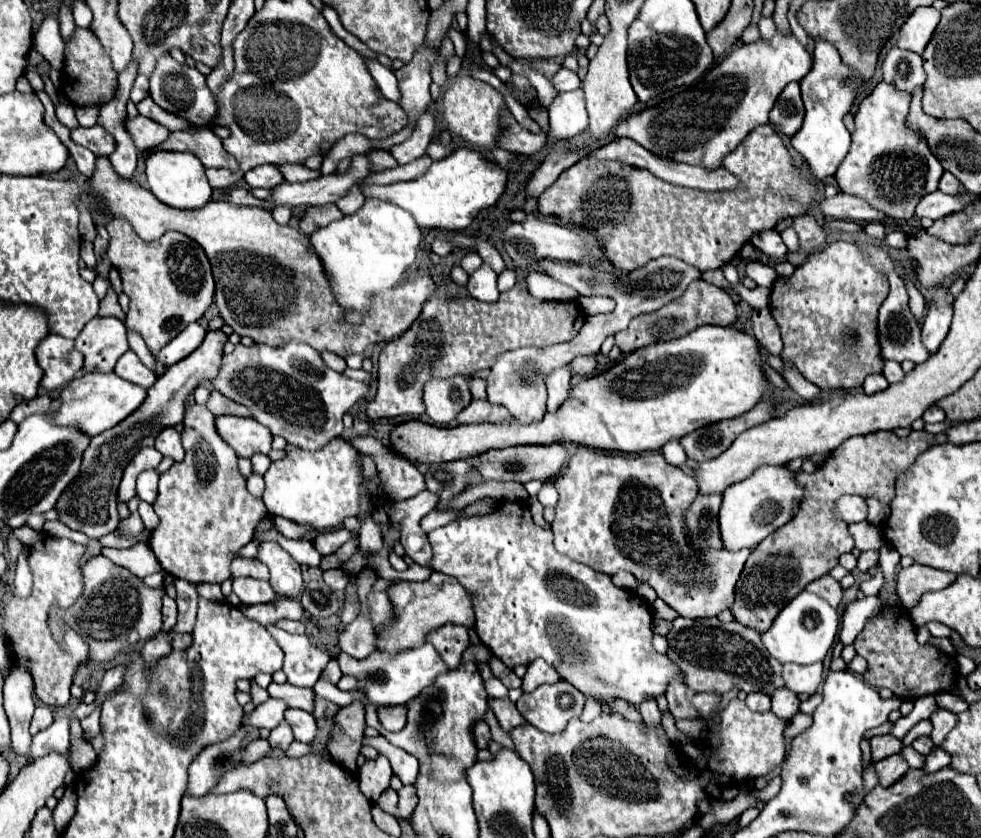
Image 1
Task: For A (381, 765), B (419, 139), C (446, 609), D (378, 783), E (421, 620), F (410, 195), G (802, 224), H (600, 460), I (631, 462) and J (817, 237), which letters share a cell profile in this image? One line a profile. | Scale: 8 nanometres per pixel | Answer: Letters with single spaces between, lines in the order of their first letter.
A D
B
C E
F
G J
H I

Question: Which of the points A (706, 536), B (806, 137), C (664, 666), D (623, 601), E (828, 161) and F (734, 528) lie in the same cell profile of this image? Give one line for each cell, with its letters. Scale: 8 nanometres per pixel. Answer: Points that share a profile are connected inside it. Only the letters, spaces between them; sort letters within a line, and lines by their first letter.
A
B E
C D
F

